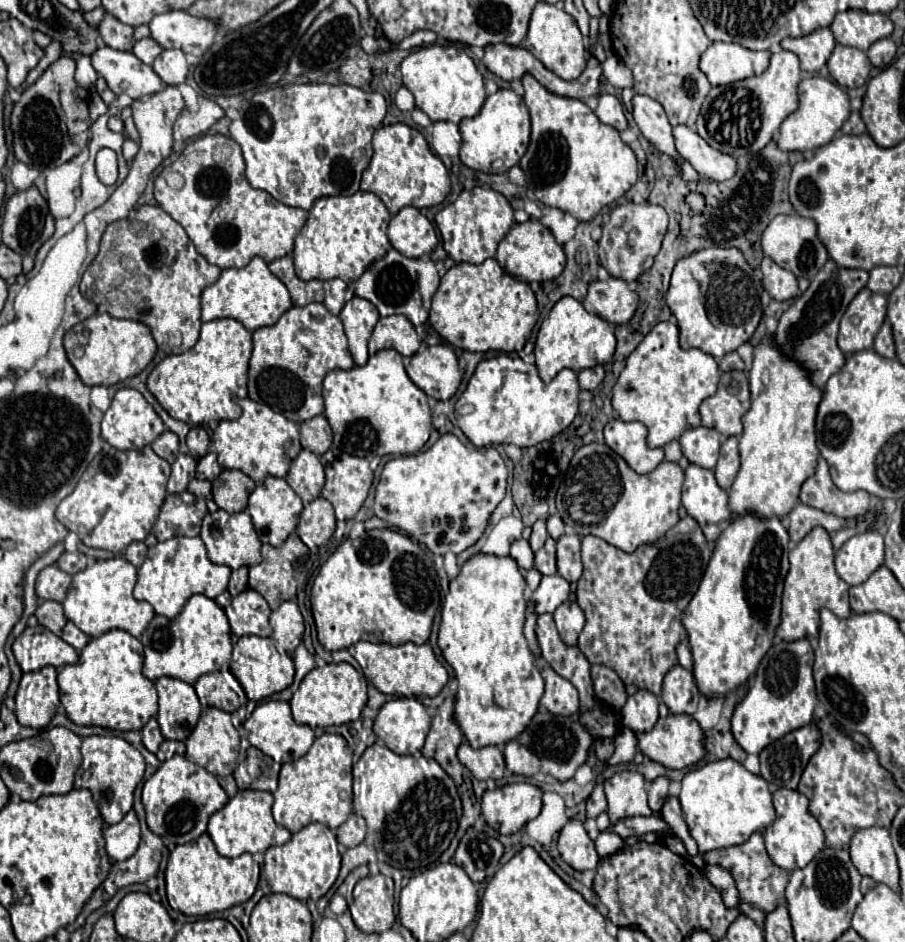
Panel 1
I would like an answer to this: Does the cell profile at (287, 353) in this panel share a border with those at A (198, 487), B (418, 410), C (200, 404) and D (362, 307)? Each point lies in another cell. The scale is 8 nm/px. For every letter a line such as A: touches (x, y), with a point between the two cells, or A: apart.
A: apart
B: touches (323, 379)
C: touches (248, 363)
D: touches (347, 340)

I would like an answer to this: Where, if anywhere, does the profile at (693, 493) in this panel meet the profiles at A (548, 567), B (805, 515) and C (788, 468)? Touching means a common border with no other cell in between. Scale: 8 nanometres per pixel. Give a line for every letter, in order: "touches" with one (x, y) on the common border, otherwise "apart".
A: apart
B: apart
C: touches (728, 507)

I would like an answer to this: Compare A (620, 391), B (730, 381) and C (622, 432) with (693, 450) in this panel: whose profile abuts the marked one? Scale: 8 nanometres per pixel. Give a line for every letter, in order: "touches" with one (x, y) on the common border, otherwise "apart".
A: touches (689, 428)
B: touches (713, 428)
C: apart

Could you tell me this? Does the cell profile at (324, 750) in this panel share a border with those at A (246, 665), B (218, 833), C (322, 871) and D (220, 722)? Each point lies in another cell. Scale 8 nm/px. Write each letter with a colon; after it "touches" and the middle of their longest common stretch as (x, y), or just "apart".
A: apart
B: touches (274, 819)
C: touches (315, 822)
D: apart

